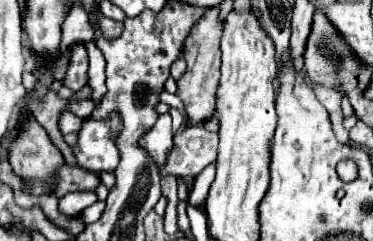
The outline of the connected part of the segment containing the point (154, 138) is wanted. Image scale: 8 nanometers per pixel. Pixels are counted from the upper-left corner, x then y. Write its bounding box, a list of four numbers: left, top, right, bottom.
[142,115,172,165]

